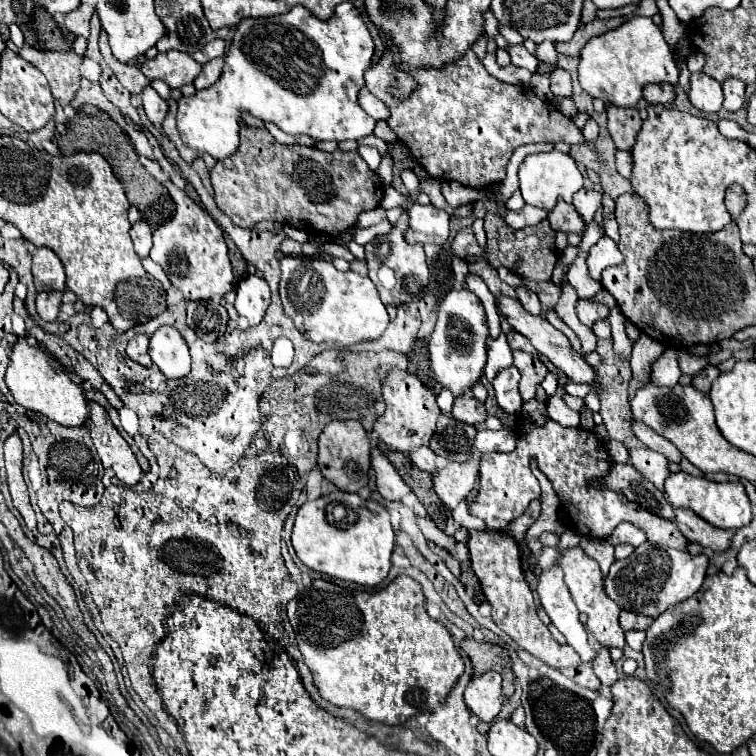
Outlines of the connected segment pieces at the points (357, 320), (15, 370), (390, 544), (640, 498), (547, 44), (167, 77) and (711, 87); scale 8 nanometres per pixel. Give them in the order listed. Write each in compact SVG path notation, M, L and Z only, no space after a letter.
M284 257L280 269L280 299L284 313L306 339L314 343L354 345L378 339L386 329L388 313L370 277L362 277L354 271L338 271L332 261L322 257Z
M20 339L12 347L10 365L6 371L6 385L12 393L12 397L26 409L38 411L40 415L66 425L66 427L78 427L84 425L88 417L88 405L82 389L70 379L70 375L62 367L54 367L50 363L50 357L44 349L30 345L26 339Z
M332 491L328 495L318 497L316 501L306 501L296 515L294 531L292 531L292 545L296 551L296 557L310 569L342 579L352 581L358 585L374 587L382 583L390 571L390 555L394 549L394 529L390 523L388 511L378 505L376 501L362 501L358 495L346 493L346 491Z
M614 463L608 475L604 475L604 481L600 481L600 485L604 489L622 493L630 501L636 501L638 505L646 507L646 511L652 511L666 519L674 519L674 509L664 499L662 491L658 491L652 483L648 483L630 463L626 465Z
M544 41L538 45L536 57L540 62L557 65L557 52L550 41Z
M168 51L158 53L154 59L144 59L140 69L148 79L160 79L168 87L182 87L194 81L194 77L202 71L202 65L188 53Z
M704 71L700 73L692 73L690 77L690 89L688 89L688 99L690 103L700 109L700 111L720 111L722 109L722 87L720 83L706 75Z

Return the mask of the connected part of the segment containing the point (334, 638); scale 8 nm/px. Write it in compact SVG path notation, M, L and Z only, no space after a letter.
M398 575L378 593L366 593L348 583L330 583L324 579L316 579L310 589L298 593L288 603L288 617L296 631L298 649L312 671L320 695L332 705L348 707L366 719L386 725L400 725L440 705L464 673L464 661L456 651L452 635L426 613L424 603L420 583L406 575Z

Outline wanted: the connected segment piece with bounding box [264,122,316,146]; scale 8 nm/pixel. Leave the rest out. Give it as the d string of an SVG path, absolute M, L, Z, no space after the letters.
M264 122L266 130L282 145L305 145L312 146L315 140L307 135L291 136L284 133L276 125L270 122Z

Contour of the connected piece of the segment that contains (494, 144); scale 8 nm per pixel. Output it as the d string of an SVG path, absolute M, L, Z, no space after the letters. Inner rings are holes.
M388 37L382 59L366 71L366 87L390 109L386 123L434 179L490 187L506 177L506 165L520 145L544 141L576 145L584 141L572 119L562 115L552 101L540 99L526 85L508 85L492 77L472 49L442 67L410 67L404 63L404 71L416 81L416 89L408 97L396 97L388 91L396 83L398 59L400 47ZM456 141L460 141L460 147L456 147ZM464 141L476 147L464 149Z

